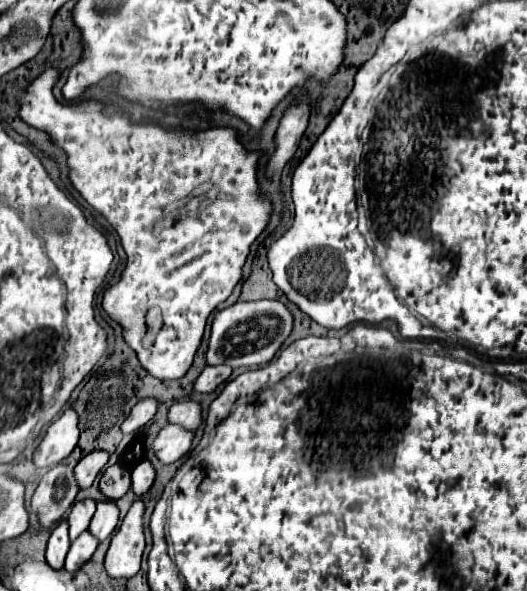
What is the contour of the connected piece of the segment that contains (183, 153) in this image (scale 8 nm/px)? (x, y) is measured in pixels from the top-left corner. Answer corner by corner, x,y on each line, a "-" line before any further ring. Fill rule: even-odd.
55,69
41,73
27,87
19,115
27,125
47,131
53,141
67,151
73,187
91,207
101,211
101,215
121,237
127,253
127,267
121,281
109,289
109,295
105,293
103,309
123,325
123,337
131,349
135,349
147,373
161,381
181,379
191,367
201,345
207,317
231,295
233,287
239,283
241,267
249,255
249,247
267,225
271,205
259,197
259,155
245,153
241,143
235,139
233,129
209,129
191,135
183,131
165,131
155,125
131,125
129,121
117,121
117,117
105,117
101,111
103,107
95,101
61,105
51,93
57,77
59,73
-
153,305
161,307
163,311
163,329
155,343
147,349
143,347
143,337
147,333
145,313

